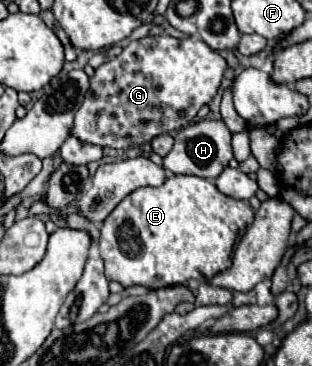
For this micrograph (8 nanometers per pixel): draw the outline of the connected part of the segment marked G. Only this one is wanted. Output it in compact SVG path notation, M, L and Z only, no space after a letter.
M145 36L141 40L135 40L125 46L119 56L103 62L89 78L89 90L75 114L71 136L75 136L83 144L127 150L151 142L155 136L167 134L171 130L181 130L193 122L203 104L211 102L215 92L219 90L225 68L225 58L199 38L179 40L173 36Z

